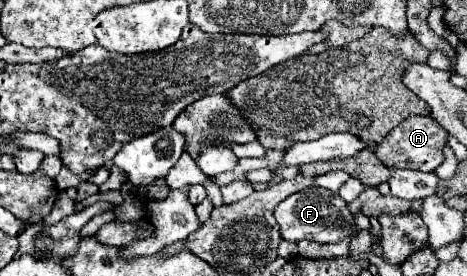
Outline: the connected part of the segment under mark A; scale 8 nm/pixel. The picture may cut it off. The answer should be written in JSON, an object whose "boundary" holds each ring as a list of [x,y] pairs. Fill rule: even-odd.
{"boundary":[[[411,116],[403,120],[387,138],[375,148],[377,158],[389,168],[411,168],[421,172],[433,172],[443,162],[443,146],[447,142],[447,130],[443,130],[431,116]]]}

